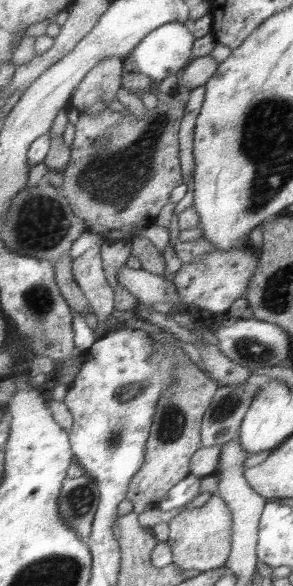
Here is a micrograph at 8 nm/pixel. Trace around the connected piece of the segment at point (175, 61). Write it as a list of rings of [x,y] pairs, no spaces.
[[[172,22],[148,34],[146,40],[136,46],[132,56],[140,66],[140,72],[160,84],[192,62],[190,54],[196,40],[198,38],[184,22]]]

